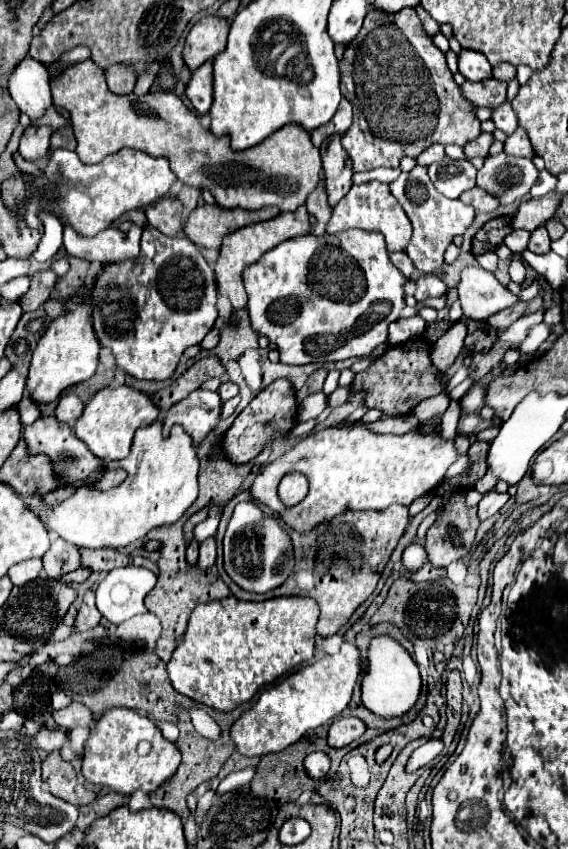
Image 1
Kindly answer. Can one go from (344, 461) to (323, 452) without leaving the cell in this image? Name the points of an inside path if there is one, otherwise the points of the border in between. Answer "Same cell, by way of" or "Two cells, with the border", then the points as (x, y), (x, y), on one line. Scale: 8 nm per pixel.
Same cell, by way of (334, 453)

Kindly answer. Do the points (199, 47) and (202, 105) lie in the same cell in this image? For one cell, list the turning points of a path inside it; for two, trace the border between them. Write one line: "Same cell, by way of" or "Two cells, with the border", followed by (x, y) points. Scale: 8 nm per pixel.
Two cells, with the border (193, 73), (200, 66), (202, 66), (204, 62), (207, 62), (208, 60), (213, 60)

